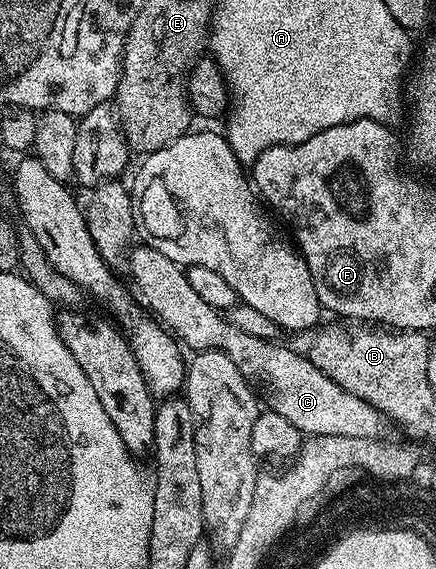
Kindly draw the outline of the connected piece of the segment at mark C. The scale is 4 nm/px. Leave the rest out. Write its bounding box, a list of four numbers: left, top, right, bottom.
[128,244,386,443]

